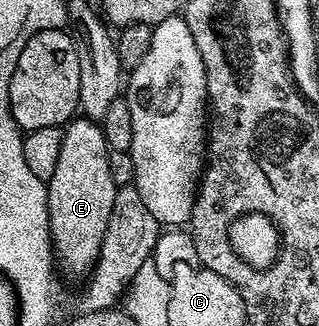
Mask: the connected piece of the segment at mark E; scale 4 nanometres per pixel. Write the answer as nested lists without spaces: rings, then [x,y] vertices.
[[[83,116],[73,117],[72,121],[63,127],[64,140],[62,153],[58,156],[58,164],[54,168],[54,176],[46,183],[48,187],[48,219],[52,233],[52,248],[59,269],[76,278],[91,275],[96,261],[100,259],[102,240],[108,231],[108,221],[114,208],[116,186],[110,176],[108,141],[104,135],[103,125],[99,121]]]

